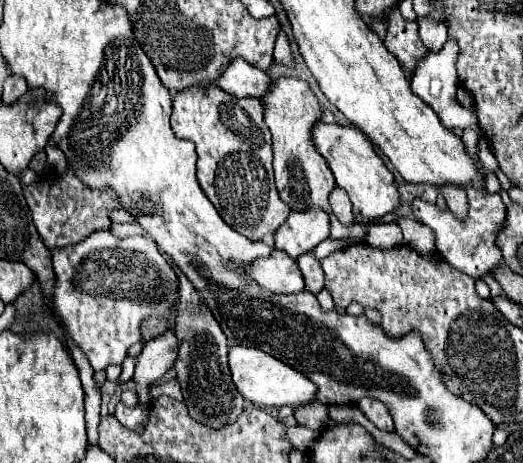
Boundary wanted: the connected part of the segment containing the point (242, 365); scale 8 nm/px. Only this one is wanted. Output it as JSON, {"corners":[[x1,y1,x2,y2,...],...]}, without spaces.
{"corners":[[243,345,231,347,229,367,233,373,233,383,237,385,241,395,257,407,283,407,283,405,299,407,315,401,317,385,311,379,307,379,303,373,289,367,287,363,279,361,277,357,263,353,261,349,243,347]]}

